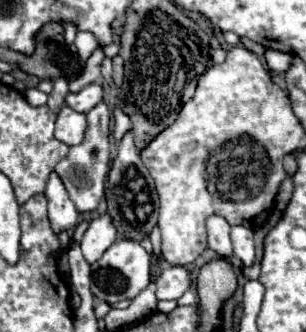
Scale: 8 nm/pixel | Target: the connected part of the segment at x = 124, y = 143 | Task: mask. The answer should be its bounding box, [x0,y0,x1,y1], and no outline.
[105,130,159,242]

